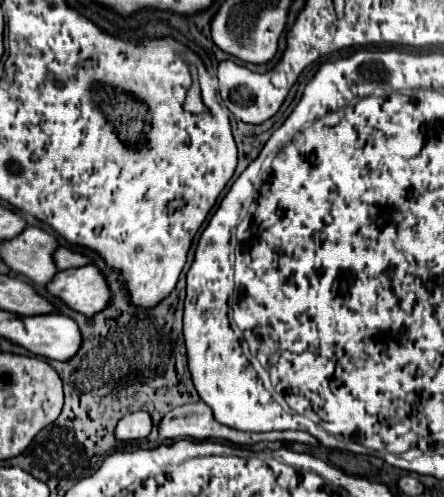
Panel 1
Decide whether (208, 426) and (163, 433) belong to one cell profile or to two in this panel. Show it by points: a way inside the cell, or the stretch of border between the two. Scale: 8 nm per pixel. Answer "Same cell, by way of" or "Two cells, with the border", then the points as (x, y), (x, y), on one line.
Same cell, by way of (187, 430)

